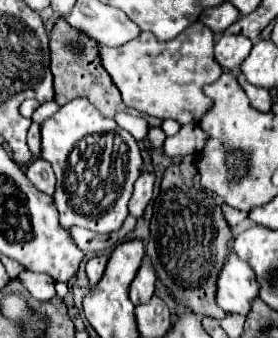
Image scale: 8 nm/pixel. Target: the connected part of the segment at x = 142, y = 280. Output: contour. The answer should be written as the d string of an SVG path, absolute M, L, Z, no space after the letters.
M143 263L139 267L133 283L131 283L129 297L135 305L141 305L141 303L147 303L151 299L153 291L155 291L155 271Z

